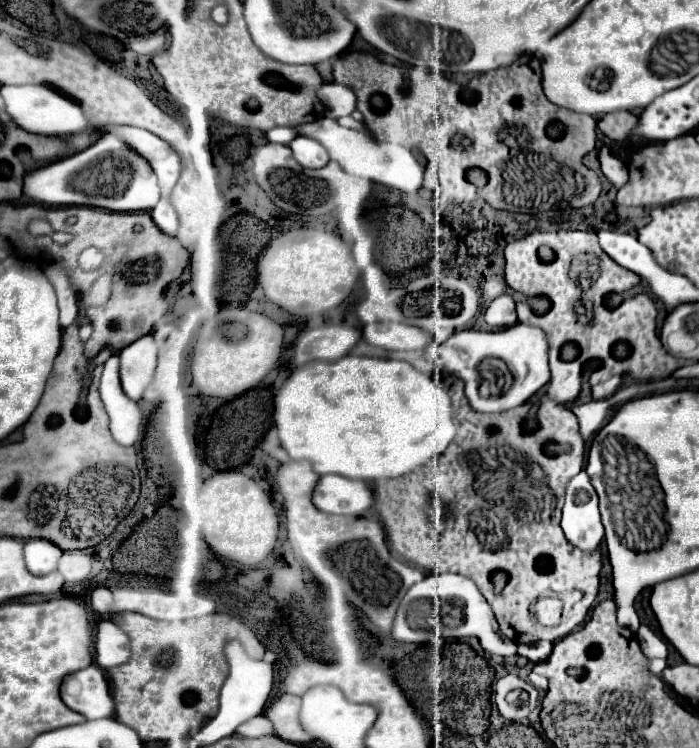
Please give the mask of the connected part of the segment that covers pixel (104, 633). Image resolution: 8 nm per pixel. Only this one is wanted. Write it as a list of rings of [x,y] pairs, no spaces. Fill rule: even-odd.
[[[104,619],[96,625],[96,663],[106,671],[126,663],[130,657],[130,639],[112,621]]]

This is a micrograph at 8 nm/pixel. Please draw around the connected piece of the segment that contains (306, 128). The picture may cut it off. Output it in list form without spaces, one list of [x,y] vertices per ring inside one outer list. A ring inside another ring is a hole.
[[[316,119],[312,123],[304,123],[298,127],[274,127],[266,131],[266,137],[270,143],[282,143],[282,145],[288,145],[298,135],[306,135],[310,139],[320,141],[326,147],[330,159],[340,163],[342,169],[350,175],[364,177],[364,179],[370,179],[374,183],[380,183],[392,189],[400,189],[404,193],[416,193],[424,183],[424,167],[416,161],[410,149],[392,145],[392,143],[380,143],[368,131],[346,129],[338,125],[334,119]],[[404,155],[408,159],[404,159]]]

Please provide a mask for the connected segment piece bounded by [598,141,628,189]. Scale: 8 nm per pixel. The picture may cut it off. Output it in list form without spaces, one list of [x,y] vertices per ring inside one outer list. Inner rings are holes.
[[[600,141],[600,145],[598,145],[598,161],[600,161],[602,173],[612,181],[612,185],[616,189],[620,189],[628,181],[628,169],[626,169],[626,165],[618,157],[614,157],[612,153],[608,153],[608,149],[604,147],[604,141]]]

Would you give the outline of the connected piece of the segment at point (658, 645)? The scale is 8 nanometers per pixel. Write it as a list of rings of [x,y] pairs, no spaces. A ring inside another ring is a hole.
[[[641,624],[636,637],[647,658],[667,658],[668,646],[663,637],[645,624]]]

